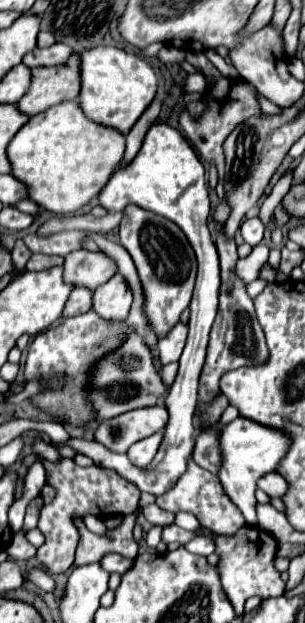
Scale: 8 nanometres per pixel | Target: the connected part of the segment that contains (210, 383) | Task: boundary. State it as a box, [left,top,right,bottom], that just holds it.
[199,233,267,403]

